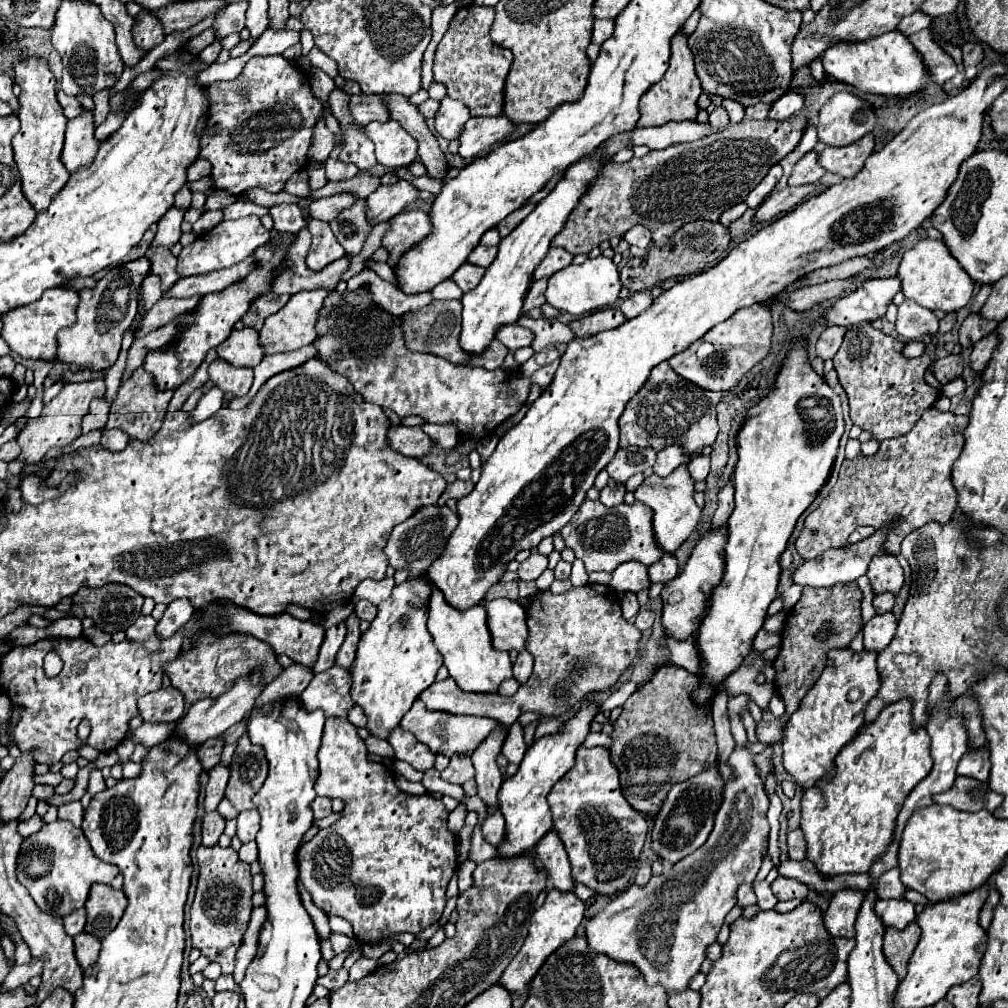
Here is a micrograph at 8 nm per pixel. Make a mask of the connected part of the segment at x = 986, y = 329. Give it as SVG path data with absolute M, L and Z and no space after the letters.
M978 313L968 315L966 321L960 327L960 347L972 347L976 341L992 335L996 331L998 323L996 321L986 321Z

